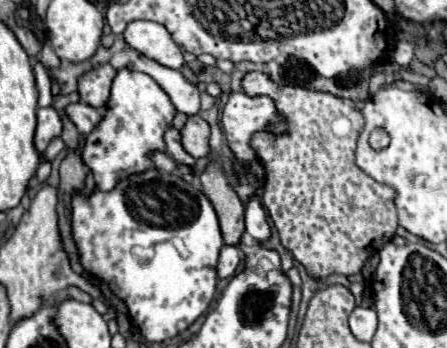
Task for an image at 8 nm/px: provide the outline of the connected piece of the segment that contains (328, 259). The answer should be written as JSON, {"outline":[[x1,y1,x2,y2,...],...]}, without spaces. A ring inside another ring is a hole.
{"outline":[[249,72,243,78,243,92,249,96,271,96,277,110,289,122,289,132,283,136,257,132,251,138,251,146,257,150,259,160,265,166,263,204,275,222,283,246,309,270,311,276,325,278,331,272,361,272,373,248,381,248,383,242,395,236,397,210,393,188,373,180,355,164,355,146,363,128,363,114,357,108,357,102,329,92,313,92,303,86,275,84,261,72]]}

